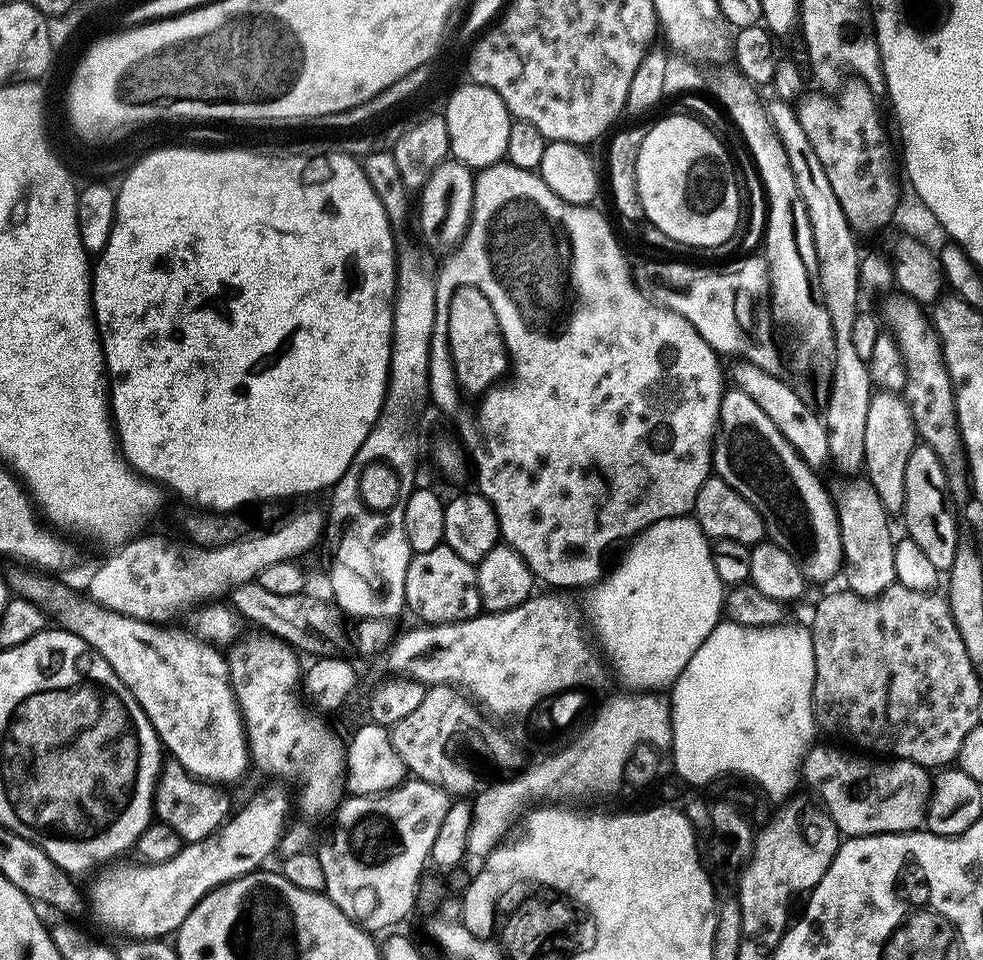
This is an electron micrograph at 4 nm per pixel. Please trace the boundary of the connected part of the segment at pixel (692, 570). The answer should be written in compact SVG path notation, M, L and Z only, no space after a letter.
M691 515L675 516L674 518L654 522L650 527L643 529L627 545L627 548L628 553L621 558L620 565L597 586L596 593L592 596L592 612L596 615L596 626L600 630L600 640L604 643L605 650L612 655L613 660L616 662L616 668L620 671L621 678L626 683L633 684L631 686L633 689L668 690L682 674L686 662L690 662L690 658L694 658L694 650L698 650L698 646L702 646L702 642L706 642L706 638L716 629L717 624L721 623L726 585L718 578L718 574L714 570L712 545L709 537L705 536L700 524Z

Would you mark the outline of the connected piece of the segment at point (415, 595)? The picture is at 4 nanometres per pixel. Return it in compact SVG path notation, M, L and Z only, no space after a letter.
M448 544L434 546L434 550L417 552L406 570L404 602L407 611L421 616L424 624L453 624L456 620L473 620L481 615L476 565L458 558Z

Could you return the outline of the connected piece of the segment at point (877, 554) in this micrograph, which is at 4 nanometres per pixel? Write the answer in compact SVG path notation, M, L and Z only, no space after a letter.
M867 482L856 484L844 492L844 497L838 500L838 515L840 517L840 537L844 562L842 576L848 579L847 587L855 590L860 596L877 596L882 594L891 584L897 583L894 570L894 550L896 540L892 536L892 528L888 525L890 513L884 509L884 504L878 494Z

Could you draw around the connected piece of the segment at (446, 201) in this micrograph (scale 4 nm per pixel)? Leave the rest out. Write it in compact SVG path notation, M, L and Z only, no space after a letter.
M449 158L440 164L431 174L424 187L419 189L420 196L420 232L429 249L436 254L447 254L459 244L472 217L472 199L474 198L473 169L467 168L455 158Z

